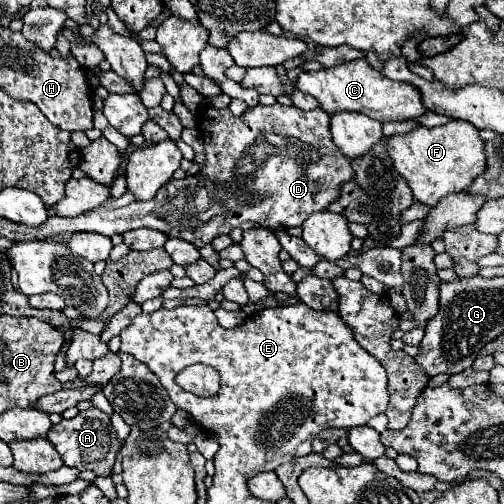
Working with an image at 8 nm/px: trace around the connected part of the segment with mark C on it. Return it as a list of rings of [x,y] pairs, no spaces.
[[[365,59],[339,63],[319,71],[303,71],[297,79],[297,89],[313,95],[319,101],[321,109],[329,115],[341,111],[357,111],[377,121],[405,121],[425,113],[419,89],[409,83],[399,83],[383,77],[377,69],[371,69]]]

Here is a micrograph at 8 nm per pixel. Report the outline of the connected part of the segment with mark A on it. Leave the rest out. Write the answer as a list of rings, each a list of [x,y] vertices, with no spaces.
[[[95,407],[81,411],[73,419],[63,419],[61,423],[53,425],[47,439],[53,443],[57,453],[63,457],[65,465],[75,467],[79,471],[91,469],[97,475],[109,475],[111,473],[113,463],[115,463],[115,453],[119,451],[119,441],[117,441],[113,427],[111,427],[109,415],[105,415],[103,411],[99,411]]]

